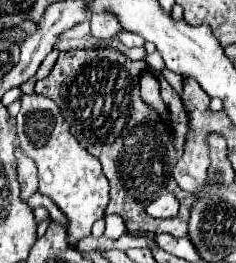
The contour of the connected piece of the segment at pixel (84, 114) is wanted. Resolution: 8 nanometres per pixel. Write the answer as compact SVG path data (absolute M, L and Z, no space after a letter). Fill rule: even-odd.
M69 49L61 51L51 73L35 83L35 93L45 95L57 103L63 119L67 121L73 137L99 159L105 177L111 185L111 199L105 213L117 213L123 217L129 231L153 231L171 233L173 237L185 237L189 225L189 213L195 197L181 191L171 177L171 169L183 155L183 145L189 131L189 117L183 109L181 97L157 75L161 83L161 97L171 113L173 133L167 133L157 111L147 107L135 85L141 73L147 71L145 61L131 61L121 51L105 49ZM173 193L179 197L181 213L175 219L153 219L145 213L145 203L151 195Z

